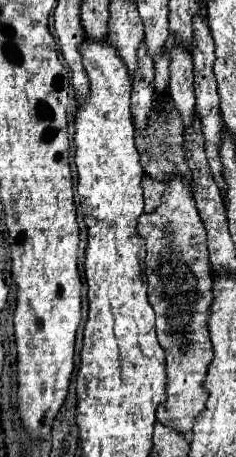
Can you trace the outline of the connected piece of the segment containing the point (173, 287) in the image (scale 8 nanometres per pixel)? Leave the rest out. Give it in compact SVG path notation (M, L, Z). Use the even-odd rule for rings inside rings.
M180 179L168 183L166 195L154 213L142 213L138 233L146 239L146 277L148 301L156 313L158 341L166 353L166 393L168 399L156 411L156 419L184 435L190 435L192 425L208 401L204 387L206 371L212 361L212 341L208 317L212 307L212 267L206 249L206 231L190 187Z

